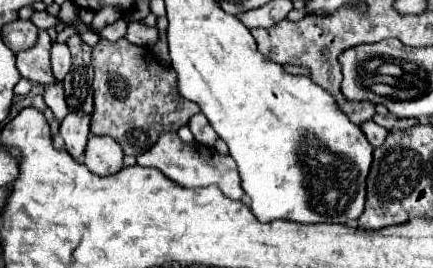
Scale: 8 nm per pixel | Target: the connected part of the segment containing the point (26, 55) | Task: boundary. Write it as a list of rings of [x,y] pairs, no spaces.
[[[39,32],[37,44],[33,48],[17,52],[17,70],[21,72],[21,76],[31,80],[33,84],[43,84],[43,86],[55,84],[49,64],[49,50],[51,50],[49,34]]]

